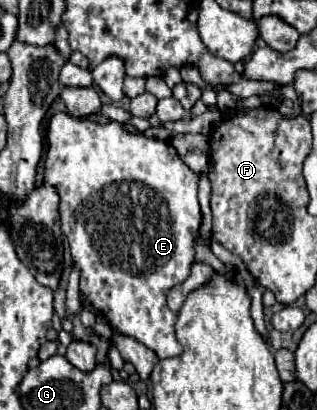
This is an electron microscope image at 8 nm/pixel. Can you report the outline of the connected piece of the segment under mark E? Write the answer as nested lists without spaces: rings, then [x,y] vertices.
[[[56,113],[50,119],[48,145],[50,145],[50,149],[48,149],[48,155],[46,155],[46,173],[44,173],[44,179],[46,179],[46,183],[58,187],[58,191],[60,191],[62,233],[66,235],[66,239],[70,243],[74,267],[80,269],[80,293],[84,295],[84,299],[96,311],[100,311],[100,315],[108,321],[108,325],[114,331],[118,331],[120,335],[126,335],[126,337],[132,337],[132,339],[140,341],[142,345],[152,349],[160,359],[180,355],[182,347],[180,347],[180,343],[176,341],[176,335],[174,335],[176,313],[172,313],[168,309],[168,305],[166,305],[166,293],[168,293],[170,287],[182,283],[190,275],[190,267],[194,263],[194,237],[196,237],[196,233],[200,229],[200,223],[202,223],[200,205],[198,205],[198,177],[184,165],[184,161],[180,159],[180,155],[176,153],[176,149],[168,141],[146,137],[142,133],[128,133],[116,121],[100,125],[96,121],[76,119],[72,115],[68,115],[68,113]]]

